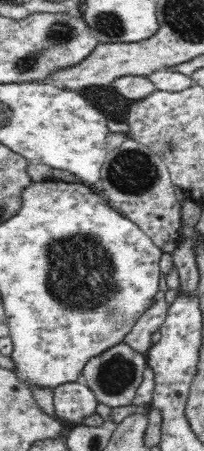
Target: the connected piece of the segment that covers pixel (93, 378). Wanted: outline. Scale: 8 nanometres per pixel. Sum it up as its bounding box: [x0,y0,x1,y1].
[81,342,147,406]

